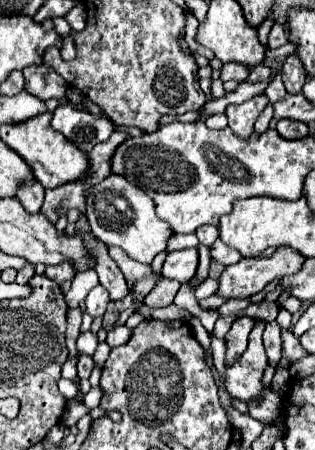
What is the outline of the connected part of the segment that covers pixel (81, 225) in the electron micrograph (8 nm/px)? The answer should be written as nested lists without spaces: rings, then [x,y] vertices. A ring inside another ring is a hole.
[[[81,216],[81,220],[77,222],[77,232],[79,232],[79,234],[83,236],[83,240],[87,242],[87,246],[89,246],[89,250],[91,250],[91,254],[95,254],[95,256],[97,256],[95,272],[97,272],[97,276],[99,276],[99,284],[107,288],[109,298],[111,298],[113,302],[123,300],[123,298],[127,296],[127,292],[129,292],[129,284],[125,282],[123,272],[121,272],[121,270],[119,270],[119,266],[109,258],[107,248],[103,246],[103,242],[101,242],[101,240],[95,240],[91,234],[87,234],[87,232],[85,232],[85,228],[89,228],[87,218],[85,218],[85,216]]]

